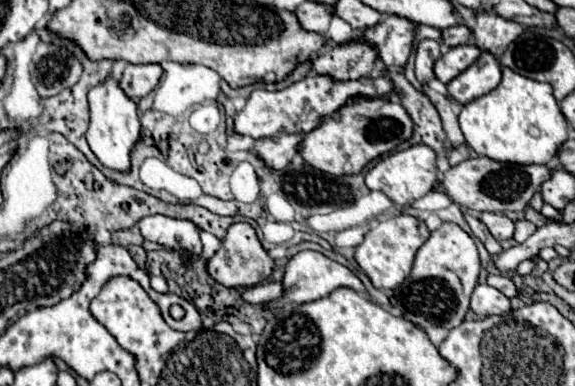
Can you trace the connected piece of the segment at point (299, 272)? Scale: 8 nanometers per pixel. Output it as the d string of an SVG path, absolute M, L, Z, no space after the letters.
M299 251L295 257L291 257L289 263L285 265L285 275L283 275L281 285L283 285L283 291L285 291L283 297L263 303L263 307L267 311L281 309L287 303L299 303L299 305L303 305L303 303L309 303L309 301L317 301L317 299L327 297L329 293L333 293L339 287L349 287L349 289L365 295L363 283L347 267L339 265L337 261L331 261L329 257L325 257L323 253L317 253L317 251Z

